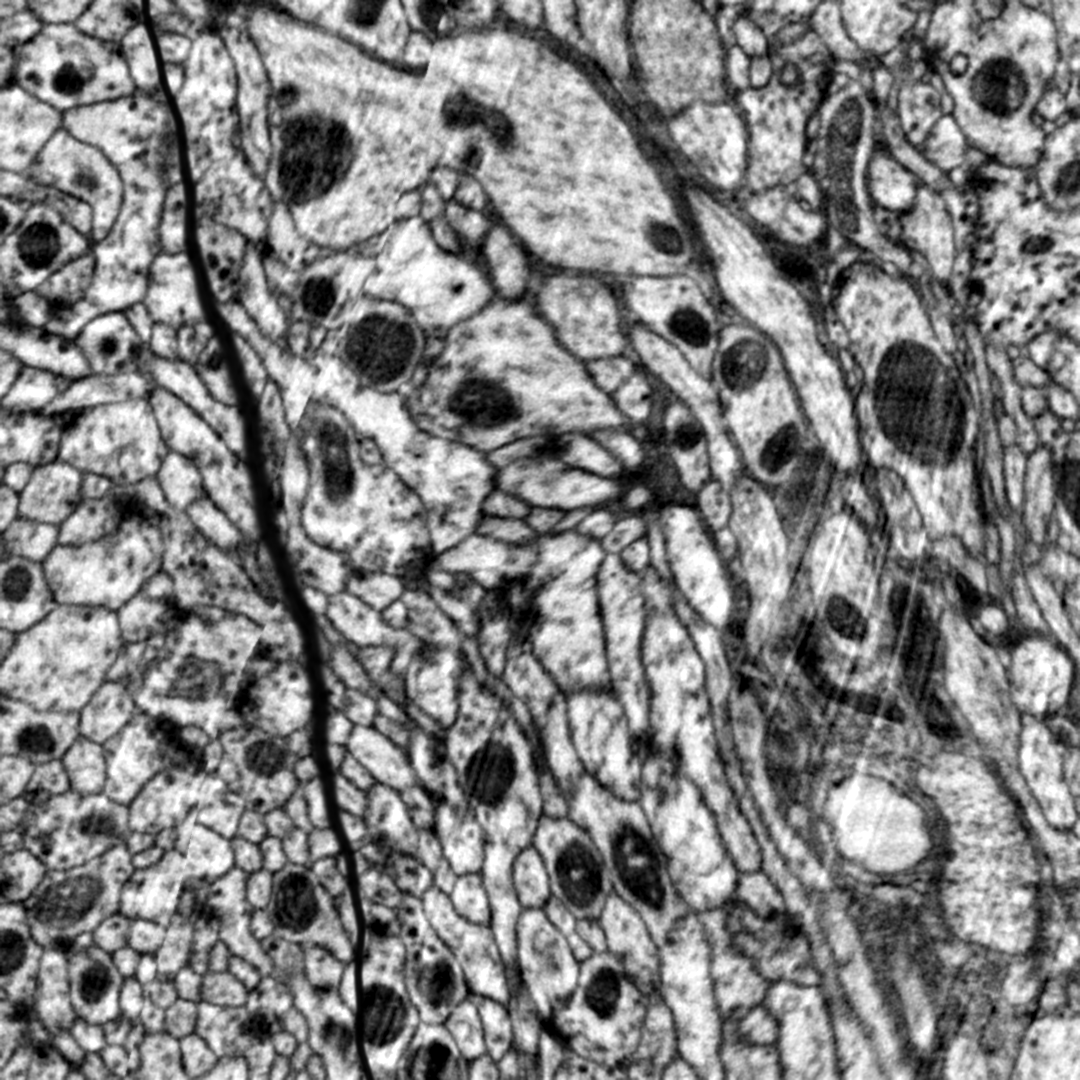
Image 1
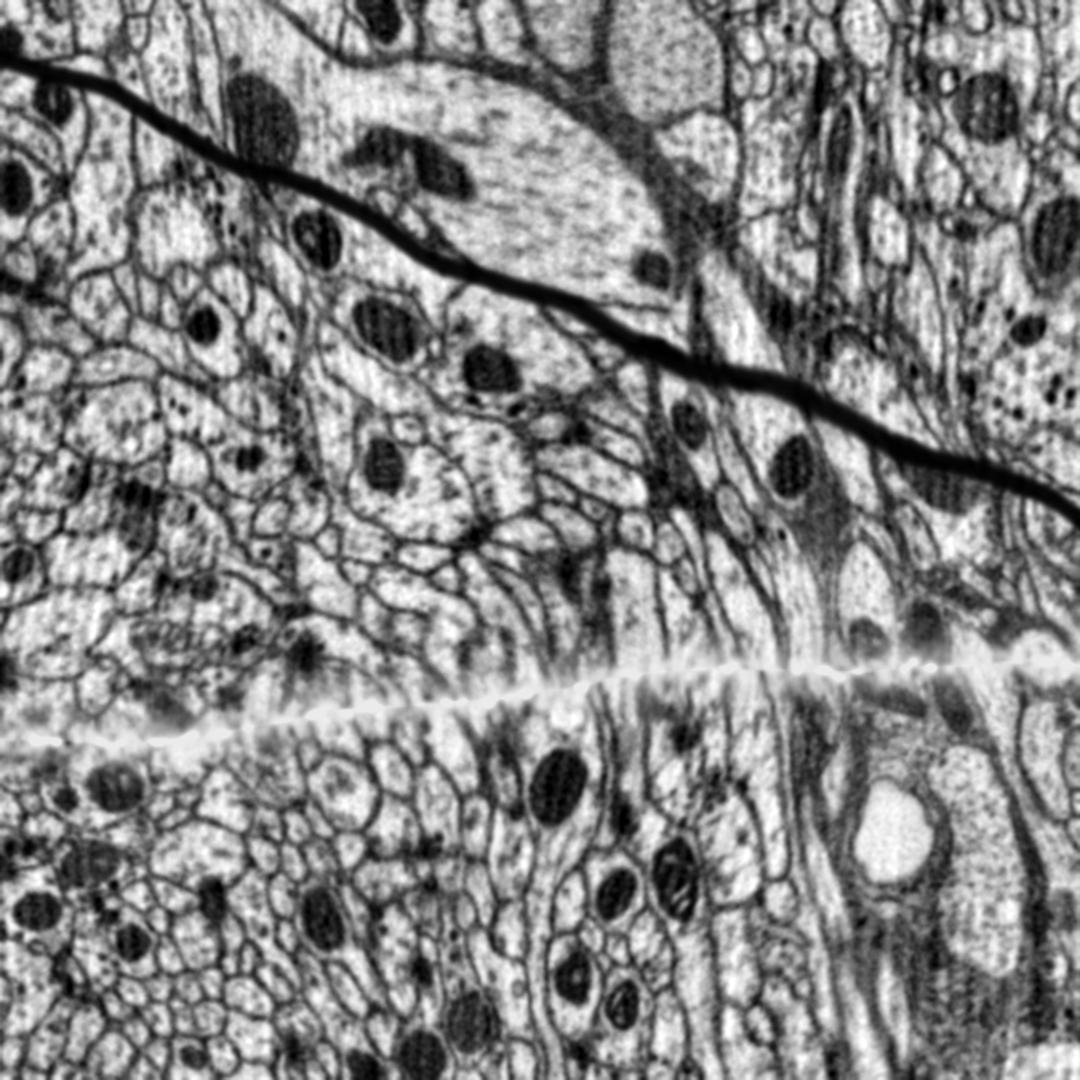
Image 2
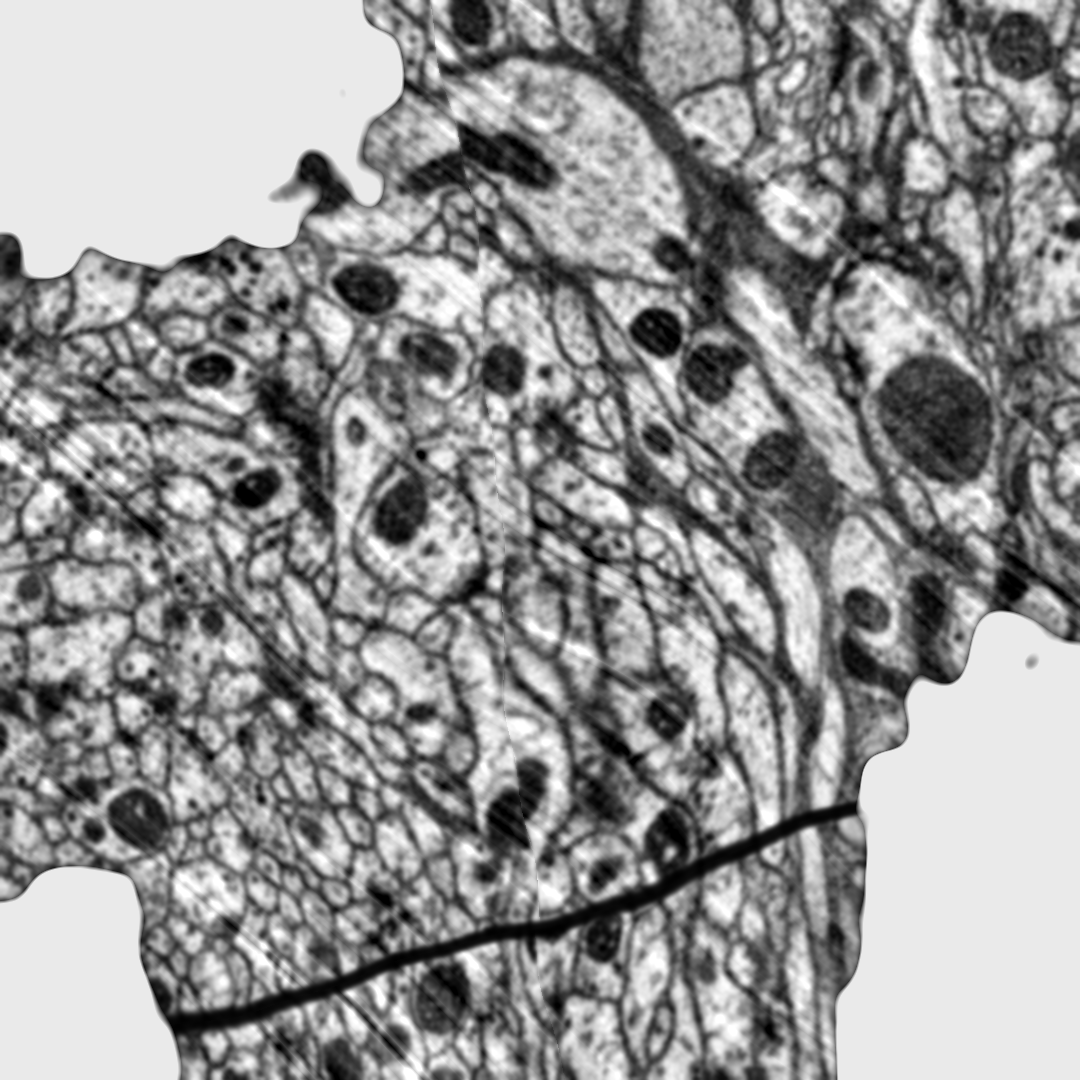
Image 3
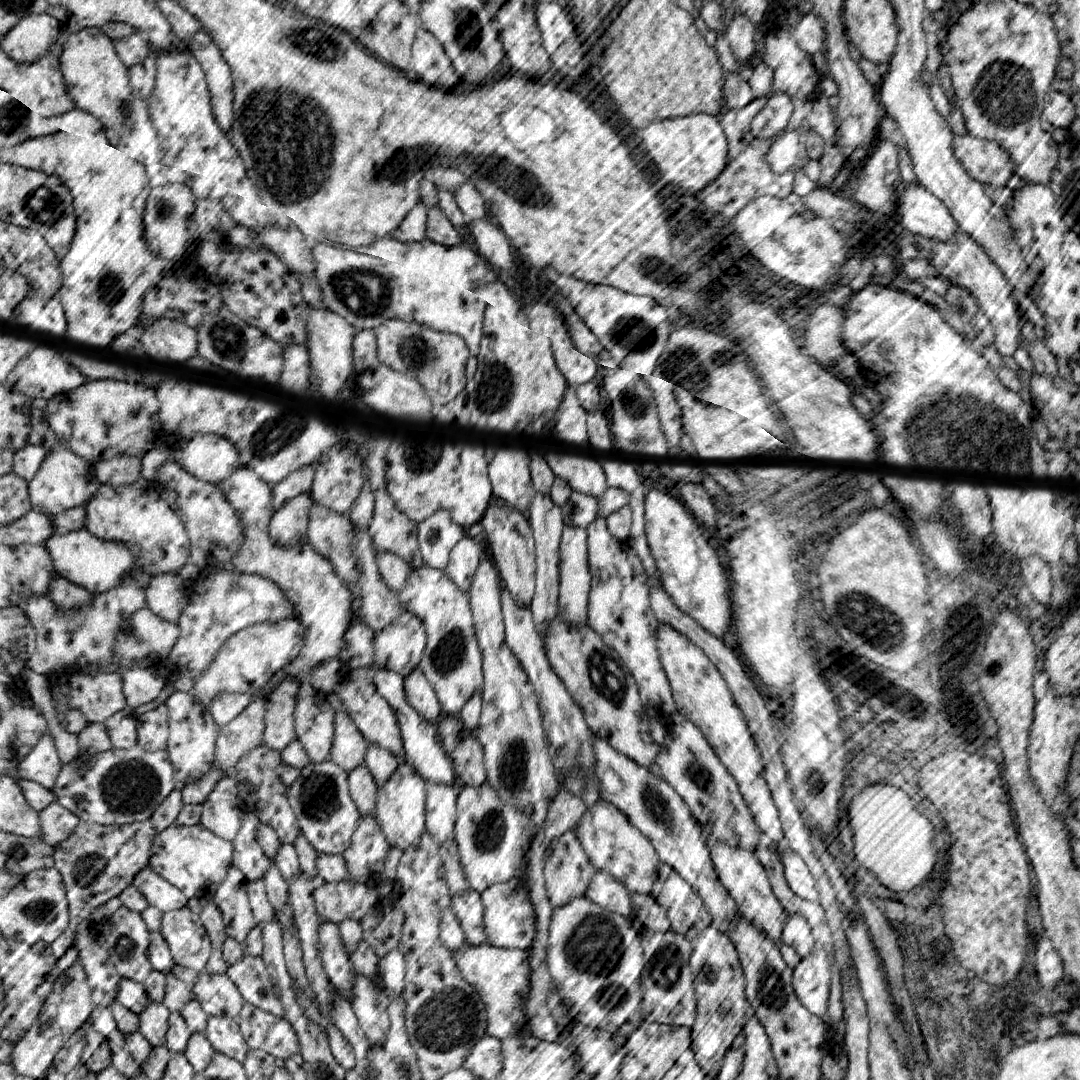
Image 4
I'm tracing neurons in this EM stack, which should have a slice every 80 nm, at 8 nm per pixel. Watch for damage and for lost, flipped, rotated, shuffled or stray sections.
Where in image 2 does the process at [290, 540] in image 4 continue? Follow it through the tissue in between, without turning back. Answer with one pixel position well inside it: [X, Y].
[271, 519]

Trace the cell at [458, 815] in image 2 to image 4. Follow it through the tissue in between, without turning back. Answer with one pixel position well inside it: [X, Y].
[402, 802]

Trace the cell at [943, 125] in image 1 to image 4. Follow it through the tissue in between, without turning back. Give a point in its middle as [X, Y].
[986, 161]

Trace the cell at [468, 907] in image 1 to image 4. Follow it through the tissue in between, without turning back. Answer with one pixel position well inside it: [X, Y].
[506, 907]

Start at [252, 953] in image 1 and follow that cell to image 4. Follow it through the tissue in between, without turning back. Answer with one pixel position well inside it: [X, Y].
[233, 900]

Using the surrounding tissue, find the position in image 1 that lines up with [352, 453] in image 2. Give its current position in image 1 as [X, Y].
[312, 469]

